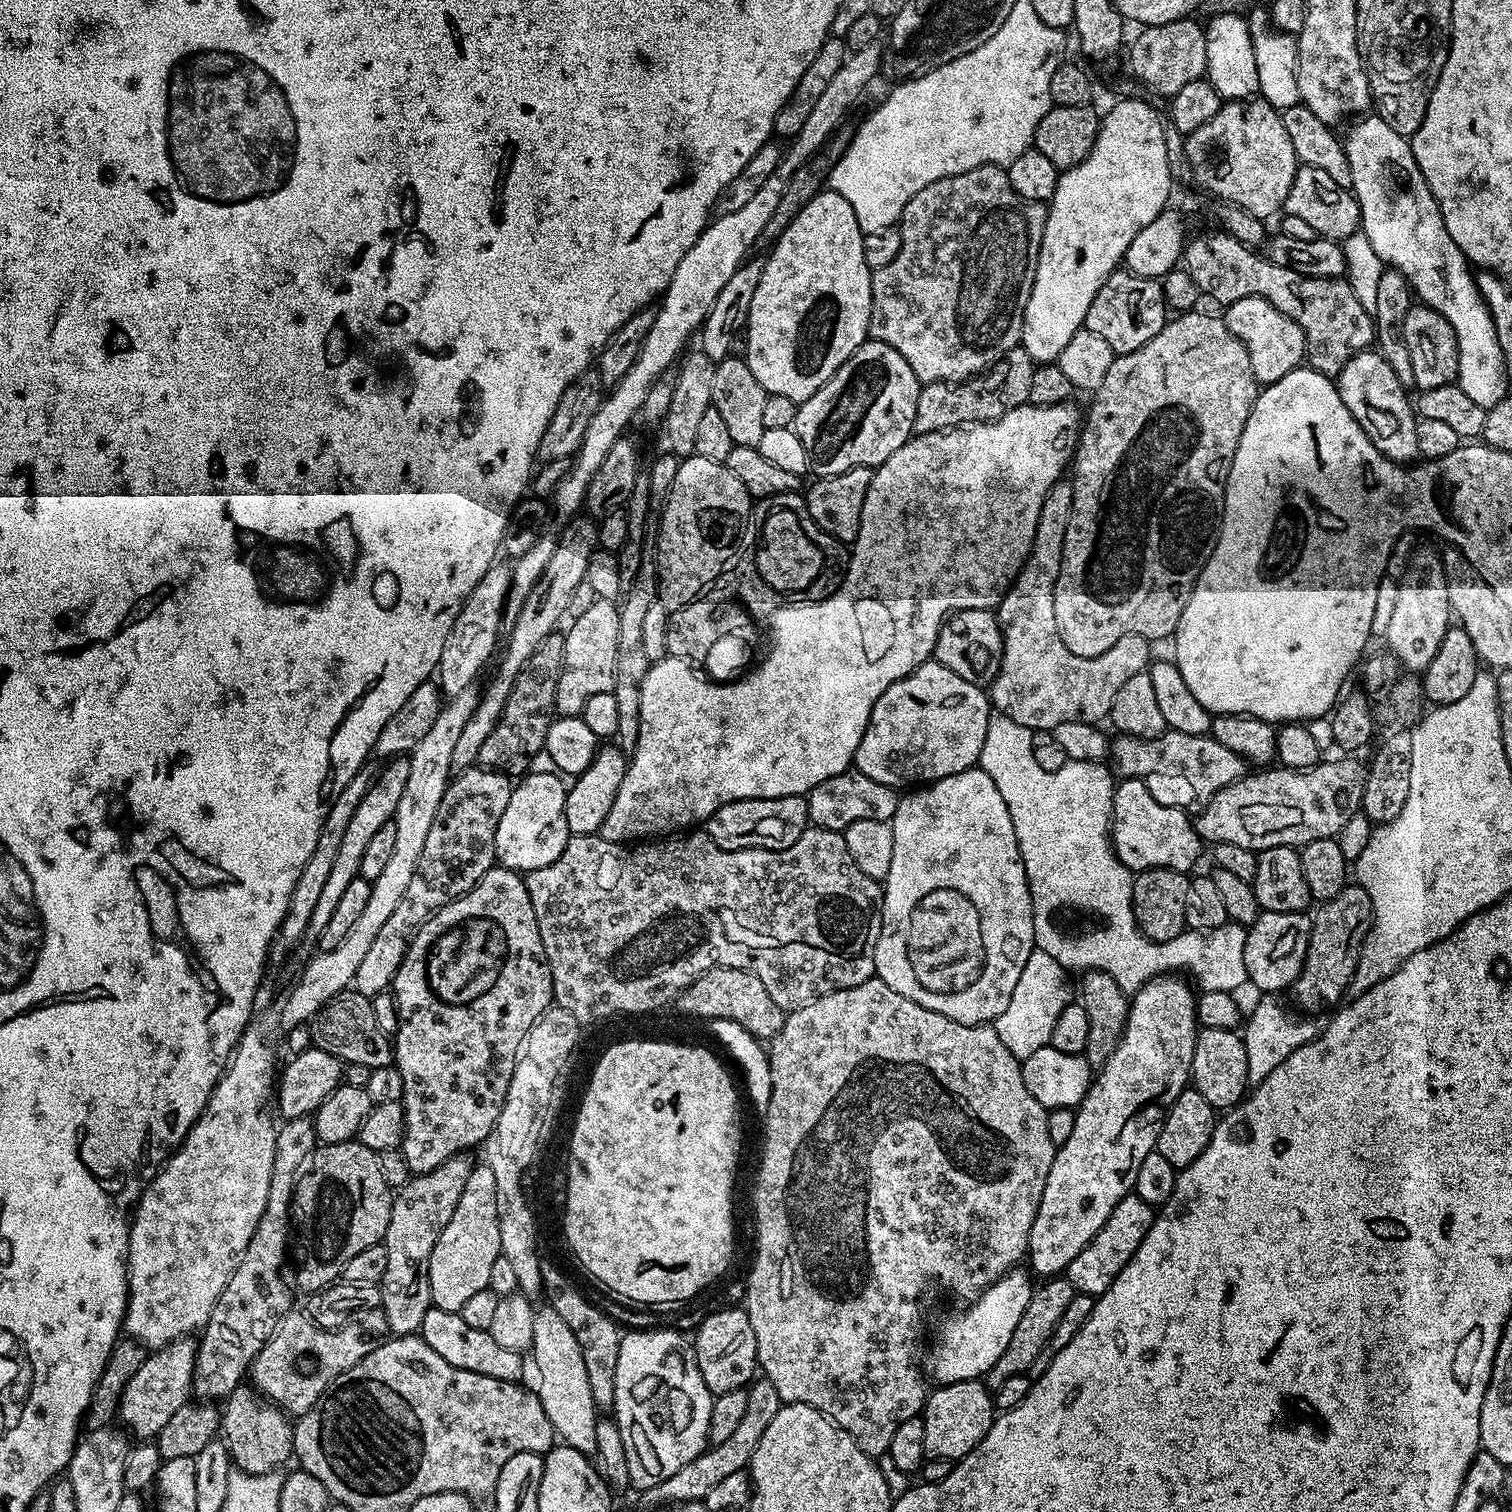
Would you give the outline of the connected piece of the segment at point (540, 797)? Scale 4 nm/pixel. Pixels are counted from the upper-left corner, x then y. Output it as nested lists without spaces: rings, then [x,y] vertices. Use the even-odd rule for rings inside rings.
[[[529,771],[513,787],[506,811],[502,814],[502,818],[498,818],[497,861],[503,867],[521,874],[553,864],[558,854],[562,854],[570,835],[564,813],[565,781],[555,771],[536,771]]]

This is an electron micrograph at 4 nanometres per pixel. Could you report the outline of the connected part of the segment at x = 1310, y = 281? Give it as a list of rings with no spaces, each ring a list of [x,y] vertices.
[[[1216,230],[1208,232],[1205,236],[1196,236],[1184,245],[1182,257],[1183,267],[1194,278],[1198,290],[1212,300],[1217,300],[1220,306],[1227,306],[1238,302],[1238,298],[1247,296],[1265,296],[1269,302],[1286,318],[1294,318],[1298,326],[1302,326],[1304,337],[1308,343],[1306,353],[1307,367],[1325,378],[1334,378],[1350,362],[1354,354],[1365,351],[1373,343],[1373,315],[1362,310],[1362,302],[1354,298],[1354,290],[1348,284],[1347,279],[1331,280],[1330,278],[1310,278],[1298,274],[1294,270],[1286,270],[1286,266],[1278,266],[1267,260],[1259,251],[1248,248],[1242,242],[1238,242],[1225,232]]]

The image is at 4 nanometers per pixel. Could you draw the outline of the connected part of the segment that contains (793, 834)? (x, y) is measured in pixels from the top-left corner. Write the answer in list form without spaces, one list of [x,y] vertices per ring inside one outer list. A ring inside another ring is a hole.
[[[783,796],[761,800],[735,800],[717,810],[706,822],[709,838],[722,850],[765,848],[786,850],[810,826],[808,802],[804,796]]]

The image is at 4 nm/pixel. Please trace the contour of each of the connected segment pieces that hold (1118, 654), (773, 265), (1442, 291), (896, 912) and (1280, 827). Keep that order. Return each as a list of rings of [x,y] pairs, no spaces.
[[[1061,478],[1048,491],[1046,502],[1040,511],[1036,533],[1032,539],[1032,548],[1028,551],[1028,558],[1020,567],[1015,581],[1008,585],[995,609],[996,621],[1004,635],[1004,653],[998,674],[990,685],[990,704],[996,712],[1004,712],[1014,722],[1033,730],[1051,730],[1054,726],[1062,726],[1062,722],[1086,722],[1096,724],[1107,717],[1110,706],[1114,702],[1114,694],[1134,674],[1145,671],[1149,667],[1148,648],[1150,641],[1141,636],[1127,636],[1118,638],[1106,654],[1097,656],[1079,656],[1070,654],[1062,642],[1054,622],[1054,594],[1052,587],[1056,584],[1058,570],[1062,562],[1062,546],[1066,538],[1066,526],[1072,509],[1074,490],[1072,481]]]
[[[821,190],[817,192],[802,210],[786,226],[786,230],[781,236],[777,236],[771,245],[772,253],[764,260],[762,278],[758,278],[758,290],[754,290],[754,302],[750,302],[748,311],[748,322],[746,325],[746,336],[748,332],[748,353],[746,359],[750,370],[754,370],[754,378],[762,382],[762,386],[773,396],[790,398],[797,402],[809,400],[821,386],[828,381],[831,376],[843,366],[847,360],[862,346],[865,340],[869,339],[868,323],[870,322],[870,310],[872,309],[872,273],[873,269],[866,266],[866,254],[862,254],[862,242],[864,241],[864,231],[858,226],[858,218],[854,218],[854,210],[850,207],[850,202],[842,198],[842,194],[831,190]]]
[[[1364,114],[1359,117],[1348,128],[1348,133],[1343,133],[1342,143],[1344,146],[1344,153],[1350,162],[1350,178],[1352,179],[1351,193],[1355,196],[1358,203],[1360,203],[1360,228],[1366,234],[1366,238],[1370,238],[1370,246],[1374,246],[1374,254],[1378,254],[1378,258],[1386,266],[1391,266],[1396,271],[1404,276],[1406,283],[1414,293],[1415,299],[1419,303],[1424,304],[1427,308],[1433,308],[1438,314],[1442,314],[1442,318],[1446,318],[1446,322],[1450,322],[1450,326],[1454,330],[1454,338],[1458,342],[1458,374],[1454,383],[1469,398],[1471,398],[1477,406],[1482,406],[1484,409],[1498,406],[1498,402],[1502,402],[1505,396],[1509,395],[1510,388],[1504,385],[1504,368],[1506,368],[1506,361],[1504,358],[1502,346],[1499,345],[1499,340],[1495,334],[1494,320],[1491,318],[1491,312],[1488,309],[1487,302],[1485,302],[1483,295],[1479,292],[1476,285],[1476,277],[1473,269],[1470,267],[1470,262],[1462,254],[1462,250],[1458,250],[1458,246],[1454,242],[1454,238],[1450,238],[1450,230],[1446,230],[1446,222],[1442,222],[1442,214],[1438,202],[1434,198],[1434,194],[1430,190],[1430,186],[1426,182],[1426,178],[1422,178],[1422,170],[1418,170],[1418,162],[1414,162],[1414,154],[1412,153],[1412,145],[1409,137],[1398,134],[1398,130],[1390,130],[1390,126],[1386,126],[1386,122],[1375,114]]]
[[[968,768],[962,774],[954,774],[950,778],[934,780],[927,786],[917,787],[909,796],[900,796],[900,805],[890,821],[894,834],[894,858],[890,858],[890,874],[882,882],[884,902],[879,905],[880,933],[874,950],[876,976],[886,982],[898,994],[918,1002],[918,1006],[926,1006],[926,1010],[934,1010],[938,1014],[946,1014],[946,1018],[954,1018],[954,1022],[963,1024],[988,1024],[1006,1010],[1010,1002],[1010,994],[1014,994],[1014,986],[1018,986],[1018,978],[1026,966],[1026,958],[1030,958],[1036,947],[1034,938],[1034,910],[1030,898],[1030,886],[1026,878],[1026,866],[1022,862],[1022,854],[1018,850],[1018,838],[1014,834],[1014,822],[1010,822],[1010,810],[1006,810],[1006,802],[1002,802],[1002,794],[998,794],[998,786],[994,786],[994,778],[979,768]]]
[[[1344,758],[1348,760],[1328,760],[1314,765],[1312,768],[1286,768],[1283,766],[1272,766],[1267,770],[1256,770],[1253,774],[1246,774],[1238,782],[1234,782],[1230,786],[1226,786],[1222,790],[1218,790],[1218,794],[1214,794],[1212,799],[1203,805],[1204,808],[1200,813],[1195,813],[1194,823],[1196,832],[1199,834],[1201,841],[1207,842],[1209,845],[1221,844],[1222,842],[1230,842],[1233,846],[1242,846],[1251,852],[1261,852],[1270,846],[1290,846],[1299,849],[1305,844],[1314,842],[1318,838],[1336,838],[1339,837],[1342,826],[1346,826],[1346,822],[1350,822],[1350,818],[1357,815],[1361,811],[1360,803],[1362,802],[1362,794],[1364,793],[1364,777],[1366,775],[1365,765],[1359,764],[1354,758]]]

